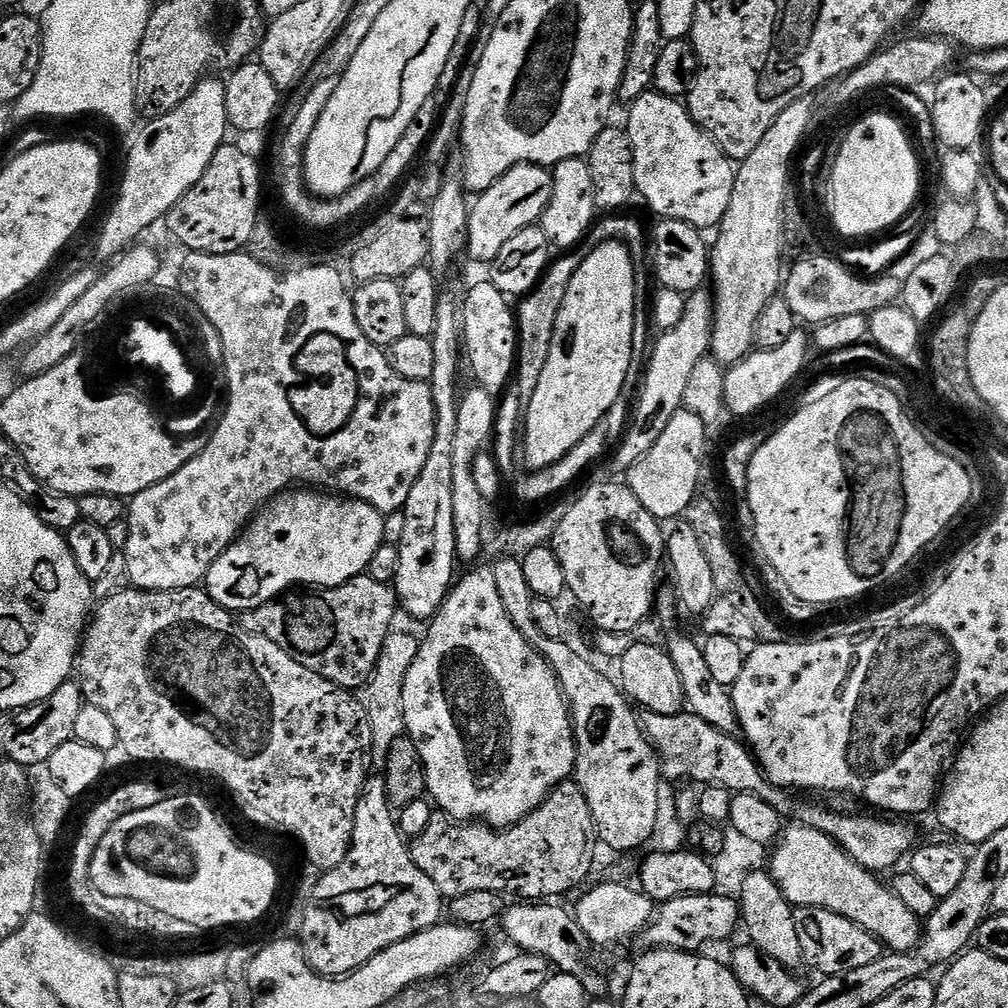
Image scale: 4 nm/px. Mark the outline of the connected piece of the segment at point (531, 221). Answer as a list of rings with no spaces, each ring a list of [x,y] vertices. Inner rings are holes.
[[[519,164],[514,166],[494,186],[490,186],[486,191],[479,193],[475,197],[476,205],[471,205],[468,213],[468,235],[466,237],[466,256],[467,259],[477,260],[484,266],[491,265],[494,258],[498,258],[498,250],[514,238],[524,228],[531,228],[543,216],[546,206],[550,202],[552,193],[552,174],[547,167],[539,164]]]

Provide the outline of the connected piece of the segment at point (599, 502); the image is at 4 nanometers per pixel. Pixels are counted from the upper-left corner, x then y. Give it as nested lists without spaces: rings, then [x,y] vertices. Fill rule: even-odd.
[[[623,483],[592,484],[580,500],[572,500],[568,513],[553,534],[550,547],[562,562],[566,574],[567,591],[584,607],[584,612],[597,624],[600,632],[633,632],[636,626],[653,615],[660,580],[660,564],[666,560],[666,532],[661,521],[655,520],[634,498]]]

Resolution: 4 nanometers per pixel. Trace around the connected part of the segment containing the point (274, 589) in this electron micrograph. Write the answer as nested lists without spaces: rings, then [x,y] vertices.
[[[288,490],[271,501],[249,523],[243,535],[218,557],[214,566],[210,566],[206,591],[211,600],[229,612],[243,614],[297,586],[337,588],[339,584],[347,584],[355,576],[367,573],[374,550],[383,543],[384,516],[374,506],[320,490]]]

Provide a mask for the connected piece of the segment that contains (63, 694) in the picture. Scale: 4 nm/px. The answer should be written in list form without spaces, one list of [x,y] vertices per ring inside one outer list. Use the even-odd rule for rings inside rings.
[[[69,682],[58,686],[58,690],[50,694],[50,698],[17,711],[14,716],[16,721],[12,720],[7,725],[7,736],[2,741],[2,747],[8,751],[5,752],[7,759],[22,765],[25,770],[33,770],[32,768],[38,767],[39,764],[40,767],[47,765],[50,754],[54,754],[58,746],[73,739],[78,710],[82,710],[85,702],[79,683]]]

